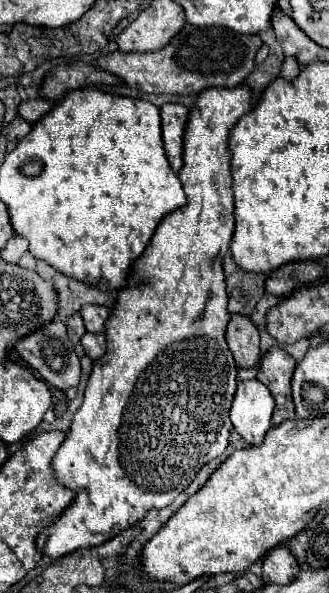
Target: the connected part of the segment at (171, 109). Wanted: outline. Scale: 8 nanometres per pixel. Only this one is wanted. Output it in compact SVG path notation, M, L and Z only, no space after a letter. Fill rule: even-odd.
M164 104L160 108L162 116L162 138L166 156L172 170L178 174L182 170L182 152L184 152L184 130L188 122L188 108L182 104Z

